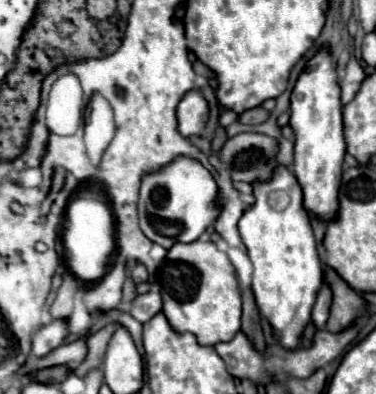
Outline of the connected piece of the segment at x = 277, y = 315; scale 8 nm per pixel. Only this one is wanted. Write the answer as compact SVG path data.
M282 164L274 168L274 176L270 176L270 180L258 180L252 188L254 204L238 222L242 242L254 264L252 292L260 314L272 326L274 338L284 348L296 348L304 326L310 322L318 288L322 286L322 264L310 218L302 204L302 188L296 176Z

